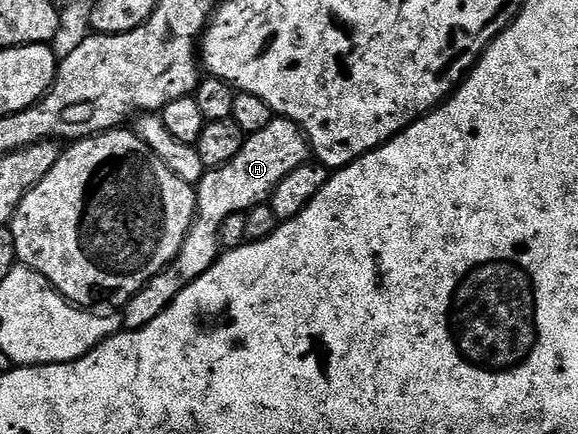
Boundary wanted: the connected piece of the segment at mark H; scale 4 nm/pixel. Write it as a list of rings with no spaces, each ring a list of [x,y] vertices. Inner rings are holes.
[[[275,116],[272,117],[269,128],[261,128],[261,132],[247,135],[246,144],[241,148],[241,152],[237,152],[237,156],[233,156],[233,160],[229,160],[229,164],[221,164],[217,168],[208,170],[199,185],[195,187],[195,215],[193,224],[185,236],[185,244],[181,244],[181,252],[177,252],[175,259],[161,273],[153,276],[149,284],[140,288],[121,307],[123,330],[140,330],[145,328],[145,324],[153,324],[153,320],[157,320],[157,316],[161,316],[161,312],[165,312],[165,308],[169,308],[169,304],[173,304],[173,300],[177,300],[177,296],[181,296],[181,292],[185,292],[185,288],[193,284],[193,280],[197,280],[202,274],[209,272],[209,268],[213,268],[213,264],[219,259],[221,253],[219,244],[221,224],[225,224],[227,217],[234,214],[246,214],[253,207],[264,205],[277,188],[277,184],[281,184],[281,180],[285,180],[285,176],[293,172],[293,168],[301,168],[301,164],[305,164],[308,160],[309,147],[303,130],[296,122]]]

